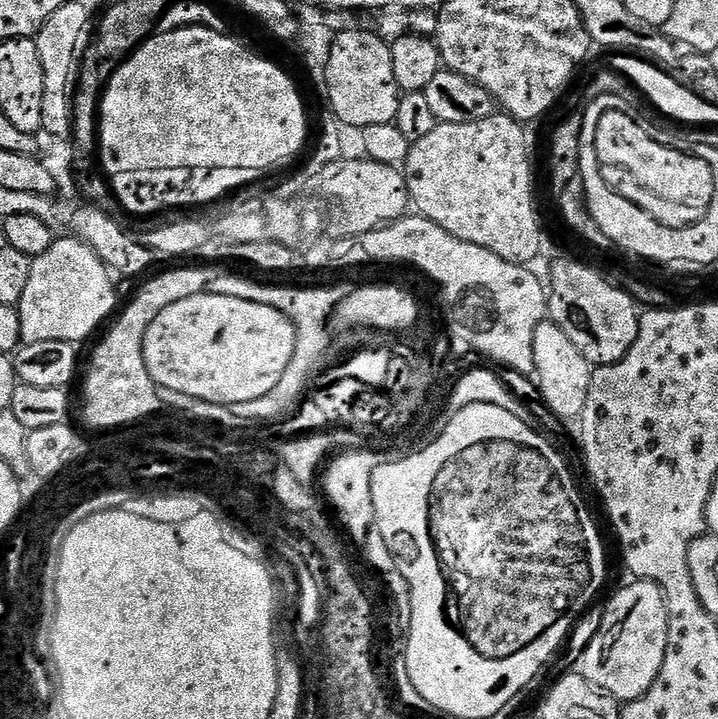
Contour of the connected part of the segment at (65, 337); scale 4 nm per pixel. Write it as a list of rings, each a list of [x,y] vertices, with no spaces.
[[[68,238],[53,239],[50,250],[31,261],[26,290],[22,290],[18,305],[24,344],[70,342],[79,345],[80,340],[86,339],[104,319],[107,321],[117,311],[113,273],[83,240],[64,239]]]

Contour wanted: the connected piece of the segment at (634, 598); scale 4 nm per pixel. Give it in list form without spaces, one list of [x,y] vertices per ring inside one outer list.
[[[633,579],[632,584],[620,588],[608,600],[600,629],[592,636],[592,641],[580,656],[579,675],[594,688],[612,697],[617,702],[627,702],[642,698],[662,662],[666,658],[668,641],[668,607],[660,585],[649,580]]]

